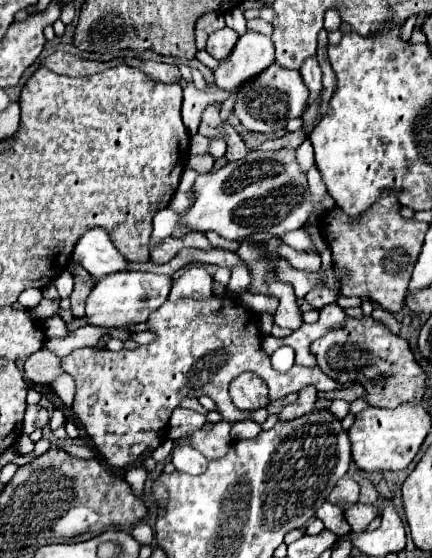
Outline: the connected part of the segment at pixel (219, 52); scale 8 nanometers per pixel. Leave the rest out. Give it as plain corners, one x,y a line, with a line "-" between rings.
224,27
220,31
214,31
210,37
208,37
208,45
206,45
206,51
218,59
218,61
224,61
230,57
232,53
232,47
236,45
236,39
238,39
238,33
230,27

